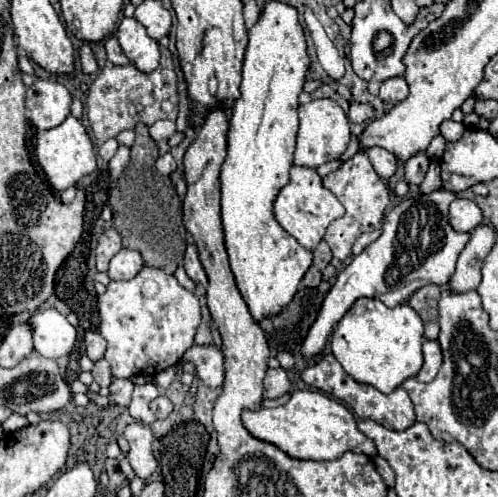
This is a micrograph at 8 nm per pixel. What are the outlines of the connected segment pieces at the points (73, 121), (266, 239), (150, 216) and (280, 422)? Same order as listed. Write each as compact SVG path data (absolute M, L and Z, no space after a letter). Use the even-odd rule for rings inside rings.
M72 114L62 124L38 134L36 158L42 166L42 170L46 172L50 184L56 190L66 190L68 186L74 186L76 182L80 182L86 174L90 174L96 168L96 154L94 154L90 136L88 136L84 124L78 118L74 118Z
M270 2L260 14L256 26L248 32L250 42L244 56L240 98L232 106L230 130L228 130L228 156L220 170L222 184L222 224L224 224L224 240L226 252L230 258L230 268L236 278L236 286L248 304L248 310L254 322L262 322L264 318L280 314L294 294L298 292L298 284L304 278L306 270L312 264L312 252L302 248L274 218L272 204L280 188L288 182L288 172L292 168L292 154L296 144L298 130L298 96L306 82L306 70L310 66L310 58L306 54L306 40L302 34L302 26L298 24L296 8Z
M138 122L136 140L132 144L132 158L128 168L124 170L124 180L118 190L112 192L110 204L116 208L114 226L122 236L124 248L138 250L144 258L146 266L162 268L164 272L174 274L174 270L182 264L184 250L186 250L186 228L182 224L182 200L176 194L176 188L168 176L162 176L156 170L158 160L158 146L148 134L148 126ZM130 216L130 220L126 220Z
M296 390L284 406L244 410L242 422L254 438L274 444L296 460L334 460L346 450L376 456L374 442L356 428L352 412L322 392Z

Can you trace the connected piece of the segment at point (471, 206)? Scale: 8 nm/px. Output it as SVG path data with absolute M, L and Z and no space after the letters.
M456 198L450 204L450 224L458 228L458 232L470 232L482 222L482 210L474 200Z

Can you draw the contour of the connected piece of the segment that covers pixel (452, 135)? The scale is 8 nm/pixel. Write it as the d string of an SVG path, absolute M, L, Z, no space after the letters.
M446 120L446 122L440 126L440 134L442 134L448 142L460 140L460 138L462 138L462 132L464 132L464 124L458 124L458 122L454 122L454 120Z

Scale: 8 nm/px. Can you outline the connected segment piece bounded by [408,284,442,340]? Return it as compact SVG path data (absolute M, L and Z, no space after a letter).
M428 284L422 286L420 290L416 290L408 304L420 314L422 322L424 322L424 336L428 340L436 340L438 338L438 296L440 296L440 286Z

